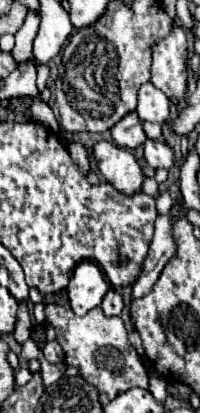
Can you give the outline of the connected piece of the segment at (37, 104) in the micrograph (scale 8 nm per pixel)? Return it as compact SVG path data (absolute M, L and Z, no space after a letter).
M37 94L37 96L33 98L33 104L31 104L31 116L33 116L35 122L47 126L47 128L53 130L53 132L59 132L59 122L57 122L57 118L53 116L53 110L41 100L41 94Z

